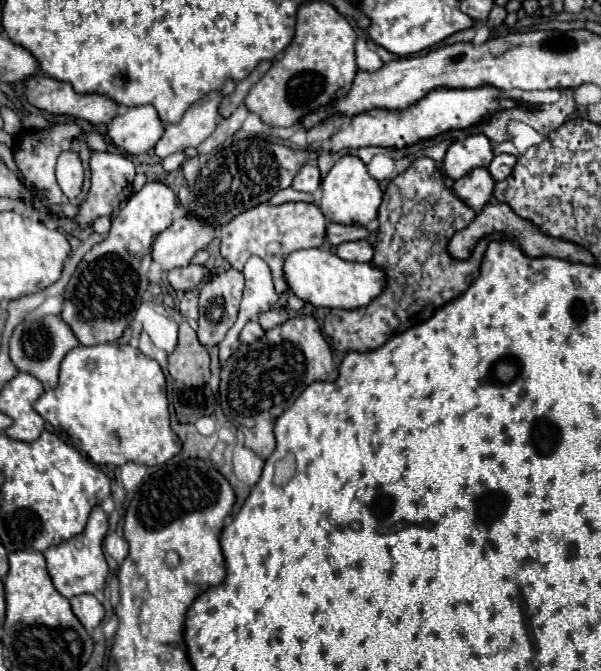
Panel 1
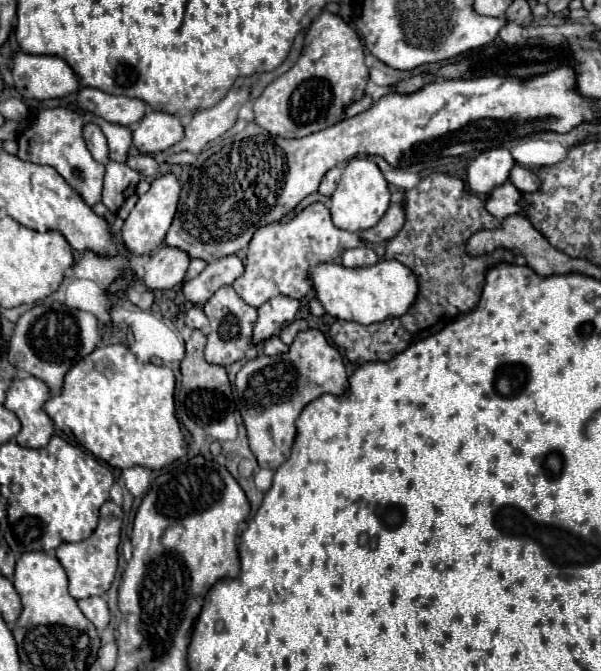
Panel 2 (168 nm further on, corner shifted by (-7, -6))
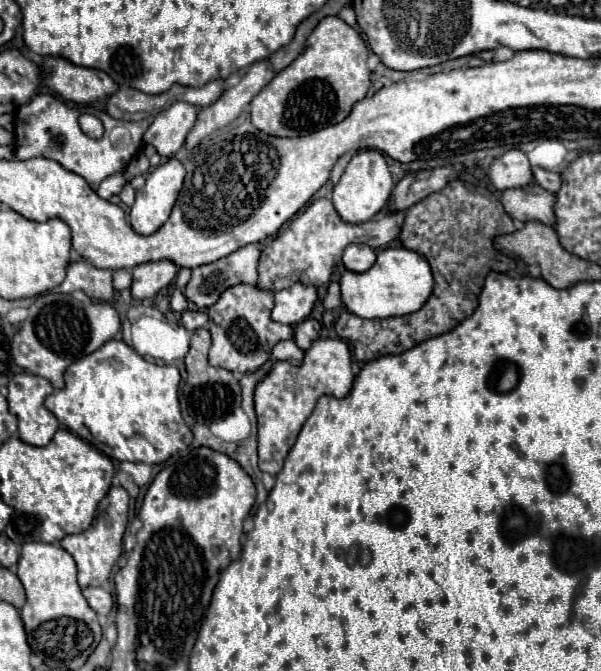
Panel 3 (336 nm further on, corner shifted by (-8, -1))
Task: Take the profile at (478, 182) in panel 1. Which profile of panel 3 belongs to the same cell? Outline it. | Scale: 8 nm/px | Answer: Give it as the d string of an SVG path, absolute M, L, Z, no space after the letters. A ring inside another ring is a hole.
M534 184L526 188L512 188L502 192L502 206L514 220L520 222L536 220L554 226L556 222L554 202L556 202L556 194L544 190L542 186L534 188Z

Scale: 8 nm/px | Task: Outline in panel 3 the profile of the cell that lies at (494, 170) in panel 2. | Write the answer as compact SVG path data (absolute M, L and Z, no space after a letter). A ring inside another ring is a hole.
M508 150L488 166L488 174L496 190L526 188L532 182L532 166L524 152Z

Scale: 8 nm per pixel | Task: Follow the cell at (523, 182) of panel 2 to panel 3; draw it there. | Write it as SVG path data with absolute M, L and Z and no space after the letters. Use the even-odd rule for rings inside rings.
M532 168L534 172L534 182L550 192L558 192L562 186L562 174L560 172L550 172L544 168Z

